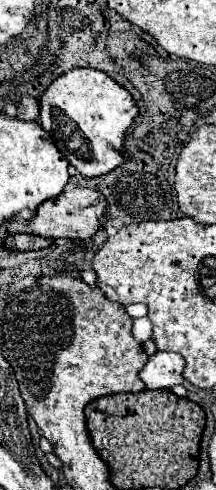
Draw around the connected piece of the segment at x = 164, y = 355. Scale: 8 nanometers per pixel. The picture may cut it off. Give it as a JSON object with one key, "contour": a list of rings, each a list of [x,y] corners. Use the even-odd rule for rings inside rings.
{"contour":[[[156,351],[140,371],[146,389],[170,389],[184,383],[184,359],[176,353]]]}

